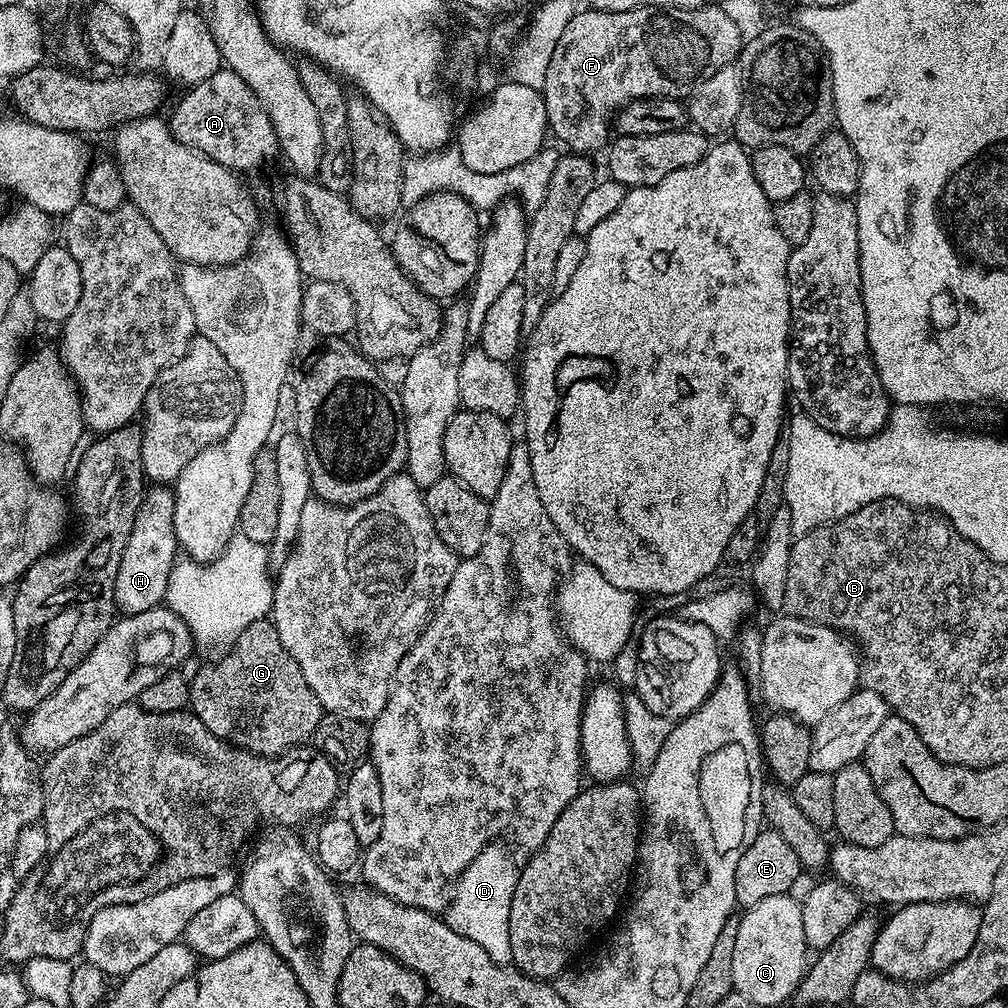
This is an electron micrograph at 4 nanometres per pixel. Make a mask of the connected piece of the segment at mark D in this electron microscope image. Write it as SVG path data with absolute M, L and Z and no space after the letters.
M500 842L488 844L480 851L478 858L466 866L464 873L456 880L446 905L446 919L450 930L458 930L462 938L478 942L478 946L482 946L482 950L486 950L494 962L511 965L510 902L514 898L520 868L502 845Z

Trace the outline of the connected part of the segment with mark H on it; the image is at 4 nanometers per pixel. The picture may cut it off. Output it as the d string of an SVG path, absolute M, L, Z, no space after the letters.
M152 486L144 493L144 501L134 520L134 530L130 530L130 542L126 542L126 550L122 554L122 562L118 566L118 574L114 586L114 598L117 609L121 613L141 612L157 607L164 600L168 589L168 579L172 573L172 565L178 559L178 545L174 530L174 510L176 494L168 486Z

